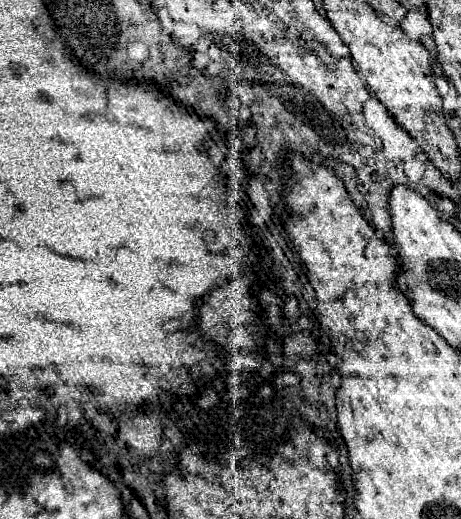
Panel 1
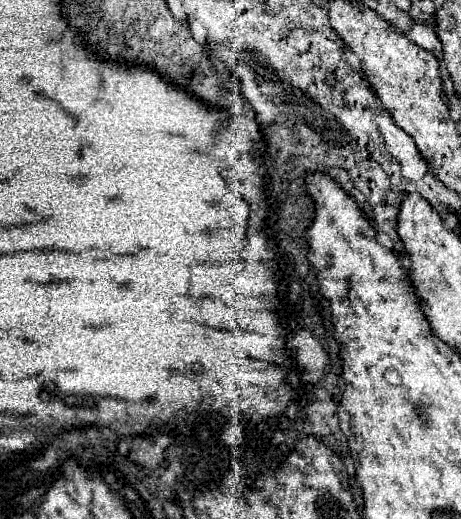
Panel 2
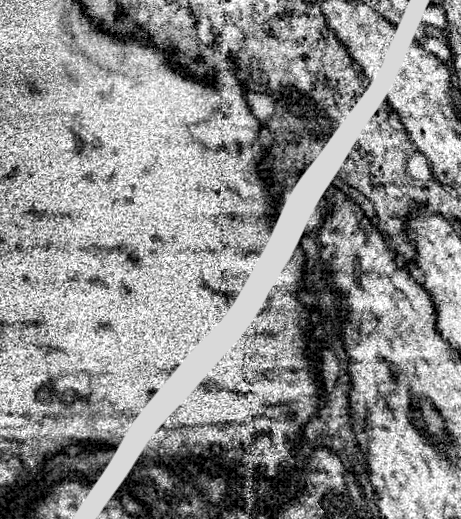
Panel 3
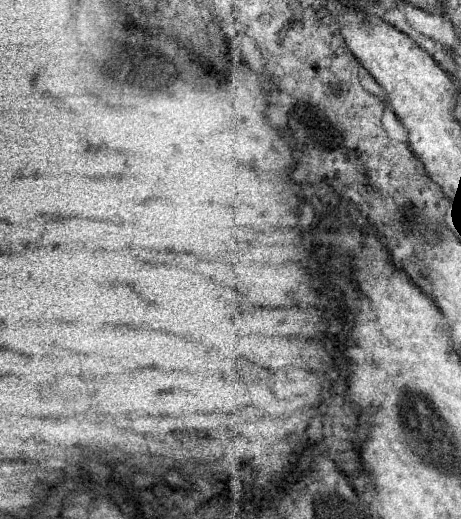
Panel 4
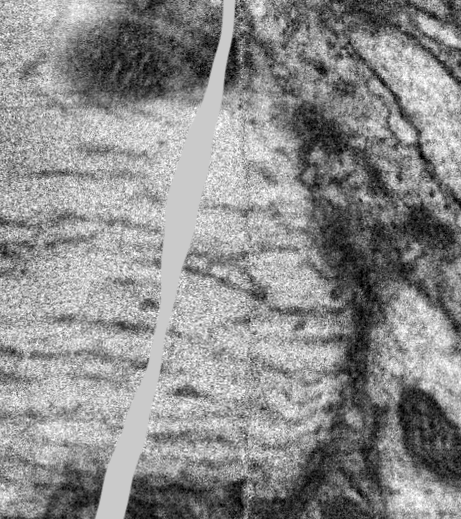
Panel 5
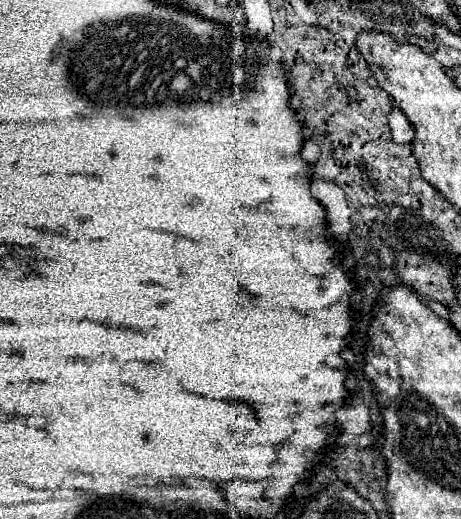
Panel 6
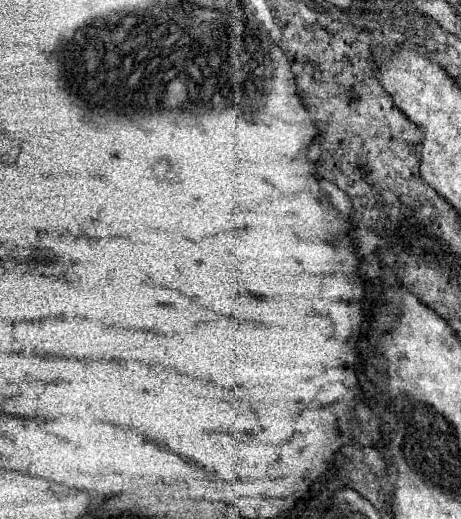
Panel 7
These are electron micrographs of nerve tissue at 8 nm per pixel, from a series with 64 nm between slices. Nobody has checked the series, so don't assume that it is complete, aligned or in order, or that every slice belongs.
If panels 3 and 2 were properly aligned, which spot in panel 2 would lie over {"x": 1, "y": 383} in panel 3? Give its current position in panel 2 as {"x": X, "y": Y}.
{"x": 4, "y": 382}

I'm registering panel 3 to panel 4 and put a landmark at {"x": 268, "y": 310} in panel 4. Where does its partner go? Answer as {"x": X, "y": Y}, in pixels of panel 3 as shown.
{"x": 273, "y": 310}

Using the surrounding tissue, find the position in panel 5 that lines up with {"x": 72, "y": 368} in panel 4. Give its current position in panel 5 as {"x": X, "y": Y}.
{"x": 62, "y": 366}

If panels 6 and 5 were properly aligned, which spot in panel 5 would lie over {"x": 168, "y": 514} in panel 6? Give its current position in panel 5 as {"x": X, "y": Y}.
{"x": 181, "y": 517}

